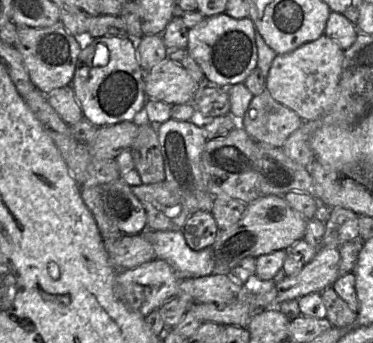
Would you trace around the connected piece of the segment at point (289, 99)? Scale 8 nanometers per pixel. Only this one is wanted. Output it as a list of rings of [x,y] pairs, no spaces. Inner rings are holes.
[[[322,35],[292,52],[277,55],[265,78],[265,89],[303,121],[318,119],[330,109],[336,99],[343,60],[344,50],[335,41]]]

